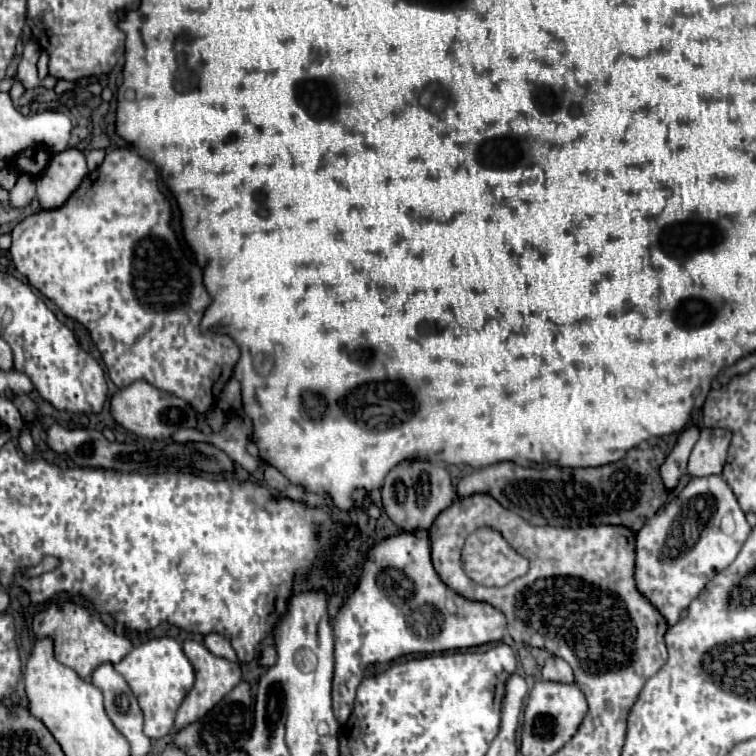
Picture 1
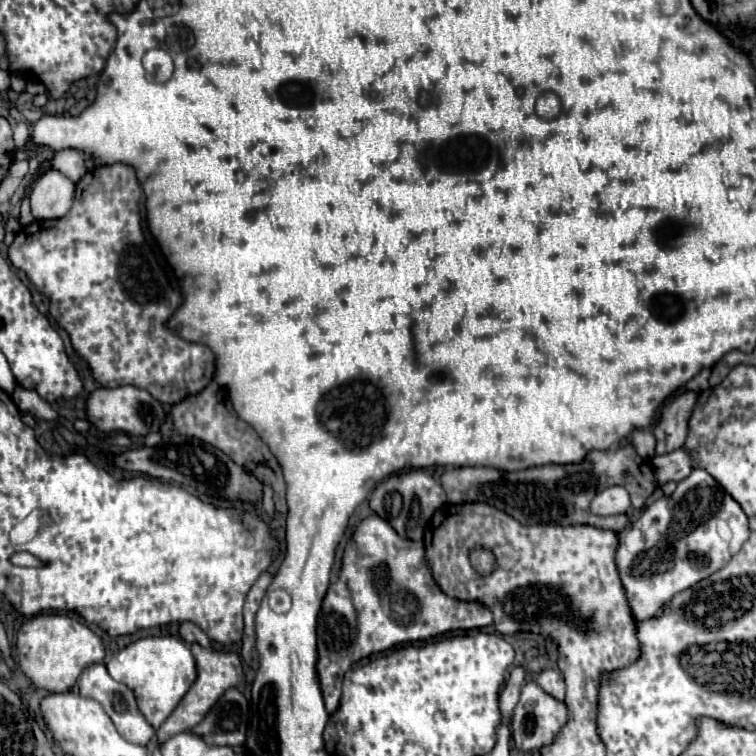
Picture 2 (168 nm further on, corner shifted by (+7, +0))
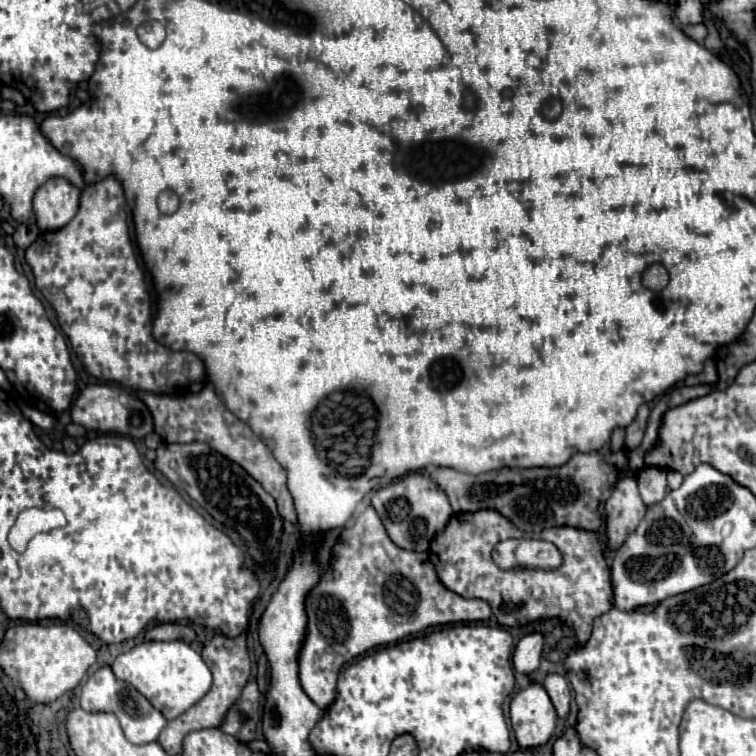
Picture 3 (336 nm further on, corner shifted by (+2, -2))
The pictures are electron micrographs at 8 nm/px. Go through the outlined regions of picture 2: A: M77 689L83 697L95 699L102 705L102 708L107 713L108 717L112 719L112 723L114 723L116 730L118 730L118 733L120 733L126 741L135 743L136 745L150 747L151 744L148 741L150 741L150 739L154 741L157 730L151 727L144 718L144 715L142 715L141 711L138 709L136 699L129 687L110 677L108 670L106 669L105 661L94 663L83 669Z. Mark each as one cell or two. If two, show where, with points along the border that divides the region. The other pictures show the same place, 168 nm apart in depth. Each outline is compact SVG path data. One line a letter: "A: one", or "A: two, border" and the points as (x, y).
A: one

